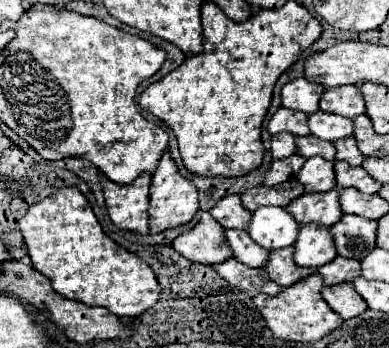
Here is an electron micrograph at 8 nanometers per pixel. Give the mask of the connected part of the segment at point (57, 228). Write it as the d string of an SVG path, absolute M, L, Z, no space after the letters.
M60 188L56 194L44 198L38 204L32 204L26 212L26 216L20 220L20 230L24 234L24 242L28 246L28 256L32 260L32 266L46 274L52 280L52 286L58 294L70 300L78 300L86 306L102 306L108 308L112 314L120 318L136 318L142 312L146 312L150 306L156 304L160 296L160 284L156 282L156 276L152 268L138 258L132 256L128 250L118 246L112 238L108 238L98 220L94 218L94 212L90 206L84 208L84 196L78 188Z

